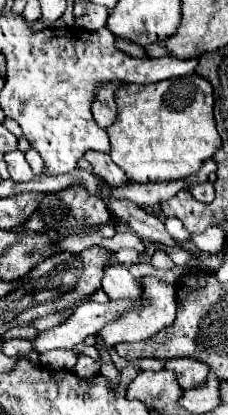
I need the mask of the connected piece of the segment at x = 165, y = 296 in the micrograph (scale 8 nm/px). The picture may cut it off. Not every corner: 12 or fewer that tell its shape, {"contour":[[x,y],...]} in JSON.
{"contour":[[144,276],[144,306],[96,334],[108,346],[140,342],[174,324],[176,290]]}

